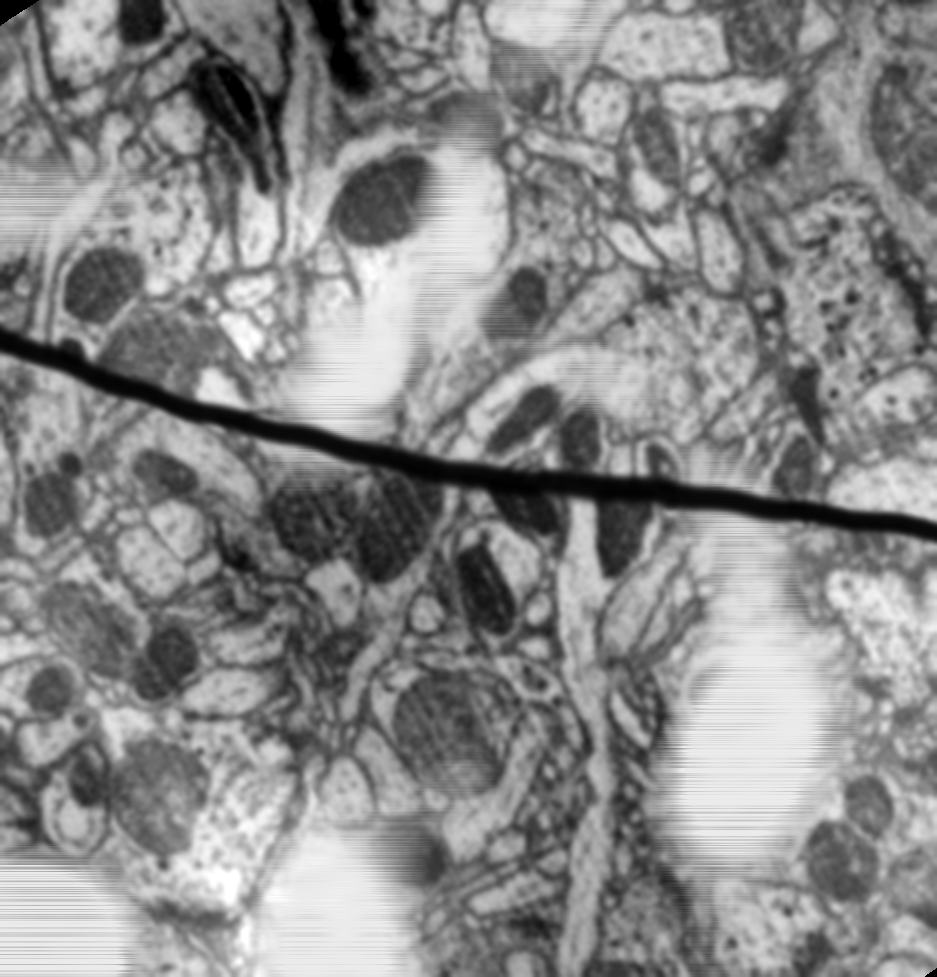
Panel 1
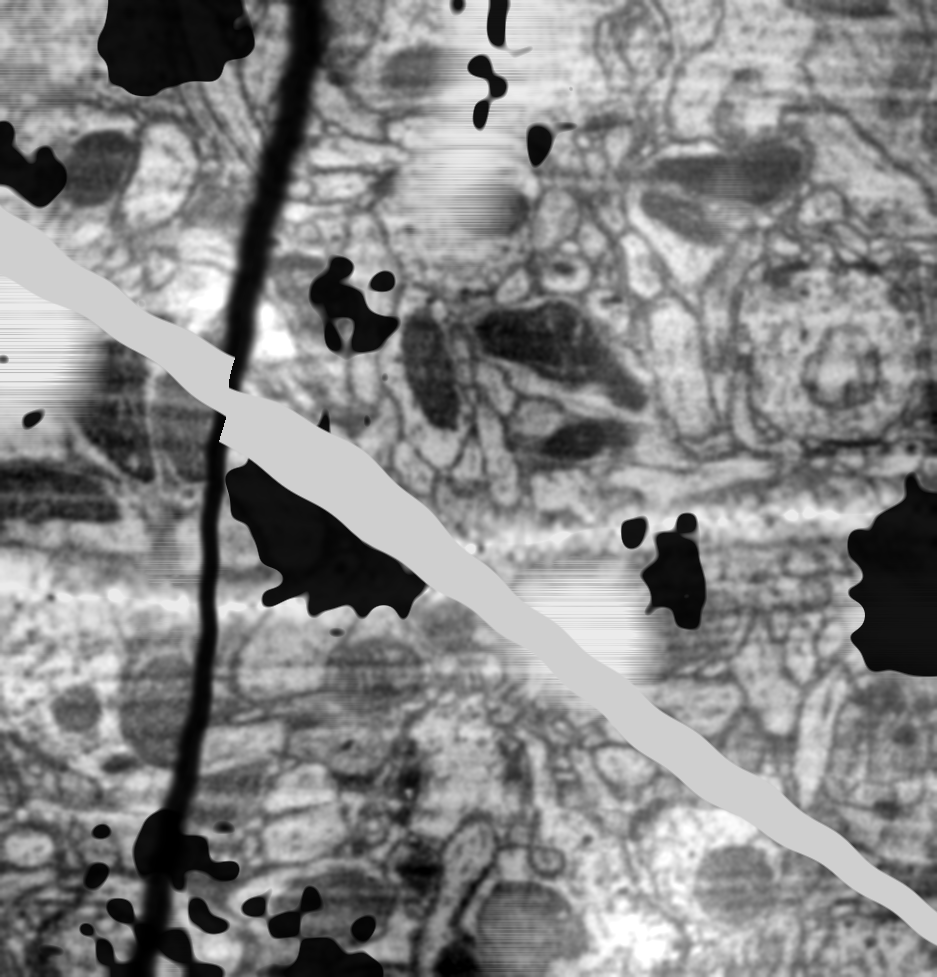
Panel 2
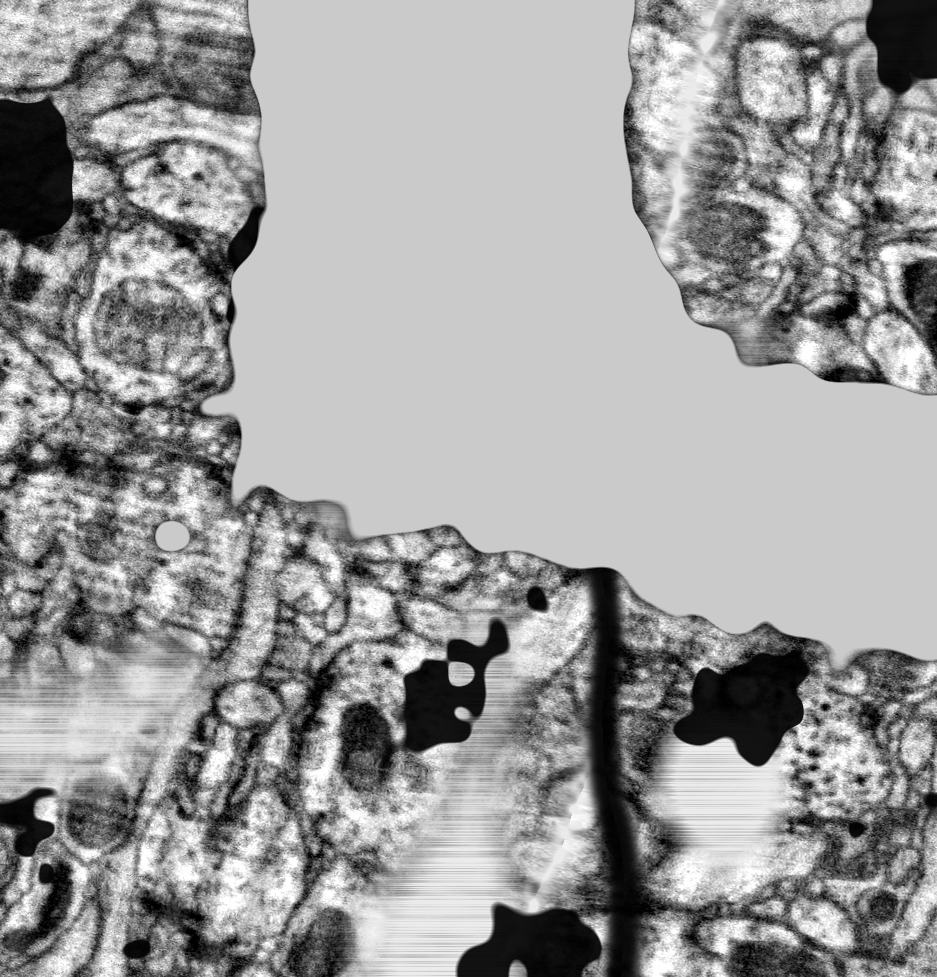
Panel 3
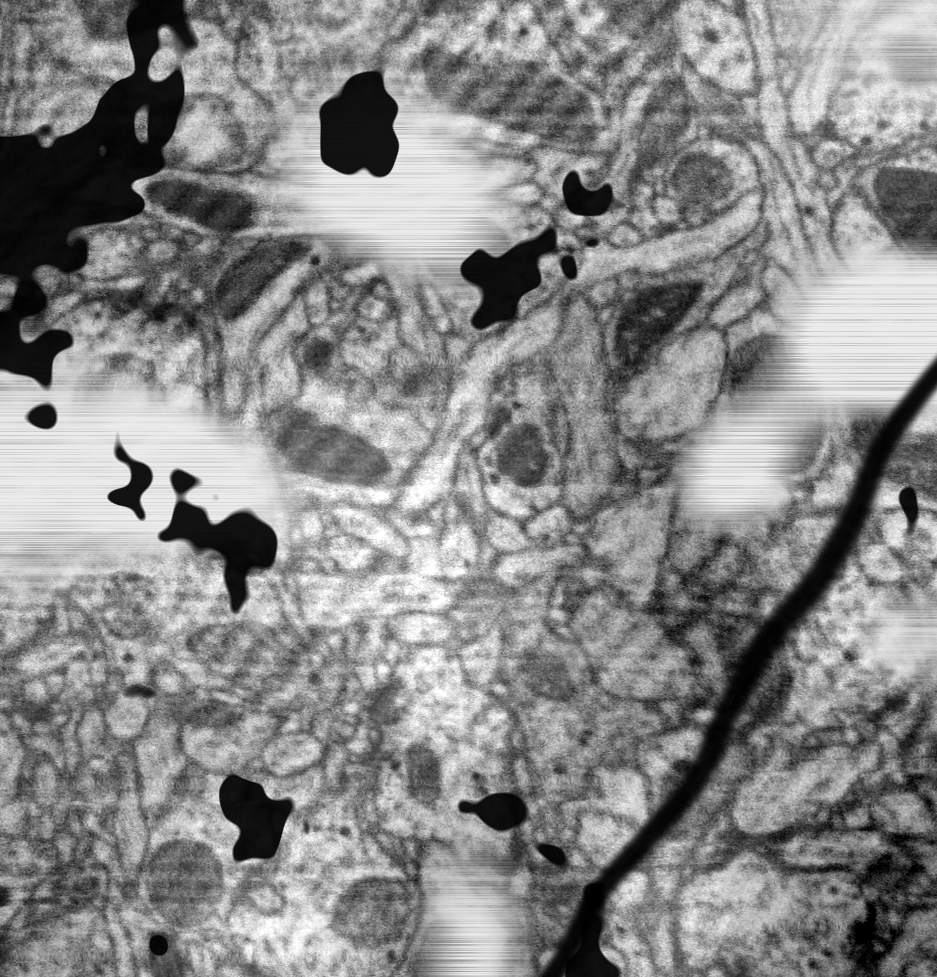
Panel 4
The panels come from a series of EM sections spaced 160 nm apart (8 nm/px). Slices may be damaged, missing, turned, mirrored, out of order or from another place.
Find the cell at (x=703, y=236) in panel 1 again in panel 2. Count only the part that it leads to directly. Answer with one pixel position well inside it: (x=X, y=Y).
(x=421, y=134)

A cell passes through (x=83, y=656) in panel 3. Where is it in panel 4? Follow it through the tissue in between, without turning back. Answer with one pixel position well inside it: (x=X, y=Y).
(x=126, y=719)

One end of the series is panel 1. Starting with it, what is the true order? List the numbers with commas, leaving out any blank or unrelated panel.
1, 2, 4, 3

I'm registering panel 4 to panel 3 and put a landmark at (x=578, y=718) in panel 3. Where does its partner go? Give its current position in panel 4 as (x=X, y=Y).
(x=607, y=700)

